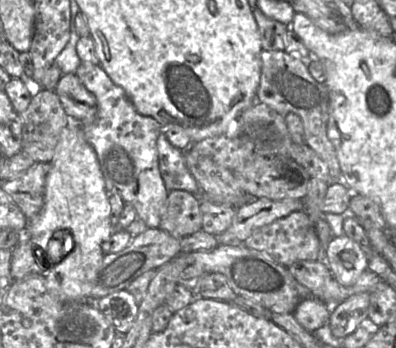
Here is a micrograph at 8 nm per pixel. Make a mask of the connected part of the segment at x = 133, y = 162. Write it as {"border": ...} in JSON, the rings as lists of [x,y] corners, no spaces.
{"border":[[[82,62],[75,73],[85,88],[97,99],[97,117],[95,121],[84,128],[86,141],[94,148],[105,184],[109,190],[117,191],[126,204],[134,206],[137,217],[148,228],[157,228],[164,212],[168,191],[160,174],[156,142],[163,133],[163,126],[151,116],[137,111],[125,90],[115,84],[100,65]]]}

